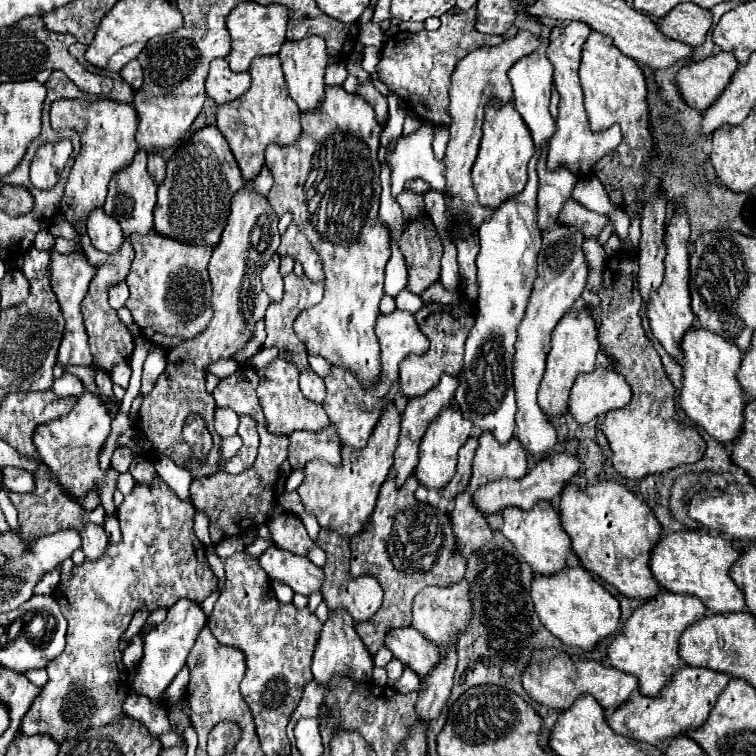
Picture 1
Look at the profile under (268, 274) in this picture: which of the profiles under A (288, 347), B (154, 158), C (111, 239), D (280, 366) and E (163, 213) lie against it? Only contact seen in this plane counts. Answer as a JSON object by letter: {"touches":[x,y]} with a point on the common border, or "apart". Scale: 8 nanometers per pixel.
{"A":{"touches":[283,291]},"B":"apart","C":"apart","D":"apart","E":"apart"}

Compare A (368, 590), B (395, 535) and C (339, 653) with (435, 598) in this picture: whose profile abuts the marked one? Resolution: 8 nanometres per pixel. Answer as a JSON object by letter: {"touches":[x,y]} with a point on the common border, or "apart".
{"A":"apart","B":{"touches":[423,589]},"C":"apart"}

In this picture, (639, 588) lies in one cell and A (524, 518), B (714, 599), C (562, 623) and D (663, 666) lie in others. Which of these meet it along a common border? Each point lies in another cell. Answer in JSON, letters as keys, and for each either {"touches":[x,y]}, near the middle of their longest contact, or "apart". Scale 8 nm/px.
{"A":{"touches":[565,531]},"B":{"touches":[649,564]},"C":{"touches":[591,573]},"D":{"touches":[653,596]}}

